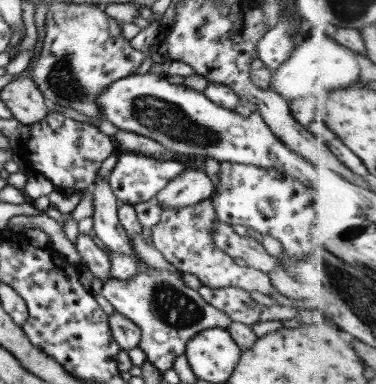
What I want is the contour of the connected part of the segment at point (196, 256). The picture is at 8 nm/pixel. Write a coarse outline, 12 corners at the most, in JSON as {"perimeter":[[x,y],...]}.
{"perimeter":[[211,199],[161,209],[151,244],[210,288],[263,295],[266,273],[213,245]]}

